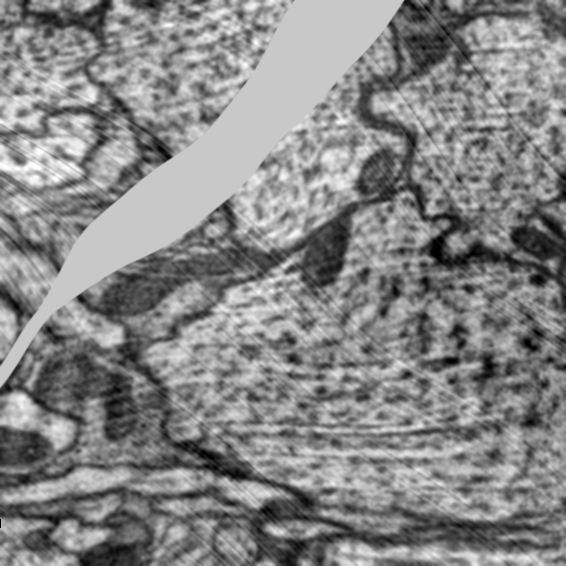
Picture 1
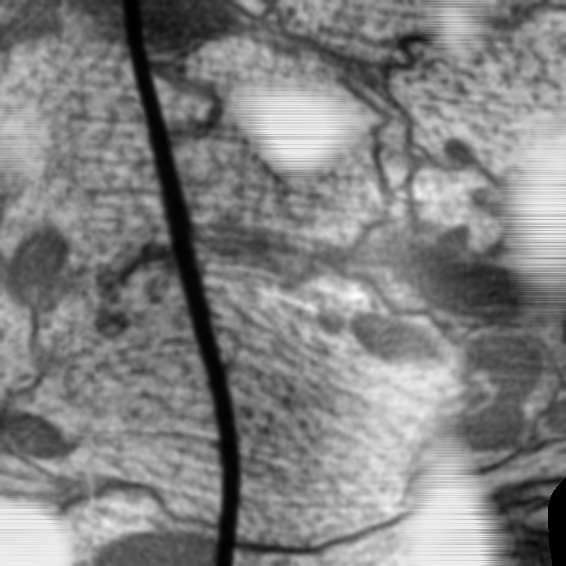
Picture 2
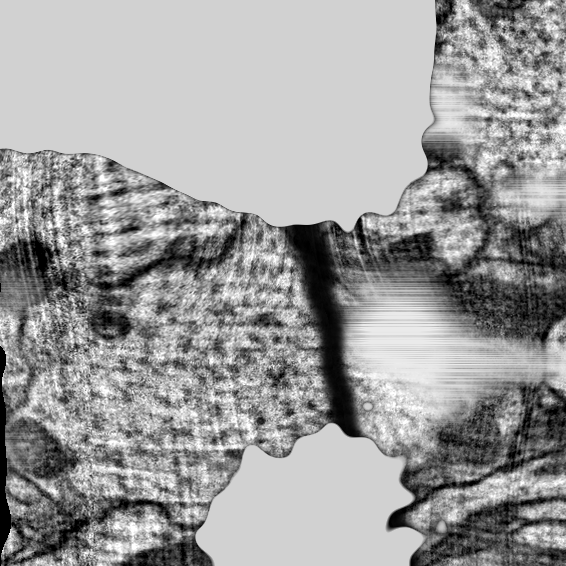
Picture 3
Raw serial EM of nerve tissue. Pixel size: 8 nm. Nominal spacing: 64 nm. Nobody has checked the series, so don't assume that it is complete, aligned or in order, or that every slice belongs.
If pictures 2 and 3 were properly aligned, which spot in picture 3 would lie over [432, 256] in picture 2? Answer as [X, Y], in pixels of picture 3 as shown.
[387, 263]

